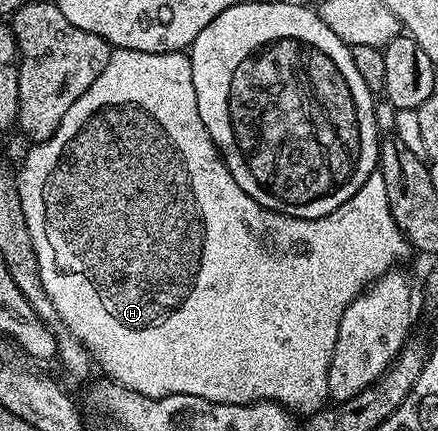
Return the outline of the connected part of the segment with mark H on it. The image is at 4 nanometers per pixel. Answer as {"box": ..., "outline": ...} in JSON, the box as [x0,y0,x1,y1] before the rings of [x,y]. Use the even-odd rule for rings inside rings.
{"box":[16,49,408,415],"outline":[[[114,49],[108,59],[108,67],[104,67],[104,71],[100,71],[96,83],[92,83],[92,87],[88,87],[88,91],[84,91],[84,95],[80,95],[80,99],[76,99],[76,103],[72,103],[72,107],[68,107],[68,111],[64,111],[64,119],[60,119],[60,127],[56,127],[56,131],[47,141],[39,141],[29,147],[31,149],[27,151],[26,158],[22,161],[22,170],[19,168],[16,176],[18,178],[18,190],[20,191],[20,203],[24,207],[24,219],[28,219],[28,231],[32,235],[32,247],[36,251],[36,259],[40,259],[40,283],[44,283],[44,291],[48,291],[48,299],[52,299],[52,307],[56,307],[59,322],[66,325],[68,331],[72,335],[76,335],[76,339],[80,339],[80,343],[89,351],[91,358],[96,362],[97,368],[99,365],[106,372],[103,374],[109,380],[120,383],[140,395],[156,398],[167,397],[168,395],[200,395],[200,399],[208,399],[225,405],[253,405],[255,401],[274,401],[278,405],[283,405],[285,409],[289,409],[295,415],[303,415],[302,413],[311,415],[327,407],[330,401],[328,367],[332,363],[332,351],[336,347],[338,328],[344,311],[368,286],[374,284],[385,273],[391,272],[397,266],[394,264],[405,255],[406,249],[408,250],[407,239],[401,233],[401,229],[397,226],[392,211],[389,209],[387,188],[384,185],[382,173],[375,171],[372,175],[368,175],[368,179],[362,184],[360,191],[356,191],[356,195],[352,195],[352,199],[348,199],[343,205],[336,207],[336,211],[332,211],[323,217],[316,219],[285,217],[283,213],[273,213],[271,209],[264,208],[244,192],[240,183],[236,183],[236,179],[232,179],[232,171],[228,171],[225,161],[222,160],[217,147],[212,143],[212,139],[204,127],[204,119],[200,119],[200,107],[196,107],[196,87],[192,87],[190,59],[182,51],[177,53],[149,53],[135,49]],[[285,233],[286,241],[278,241]]]}

